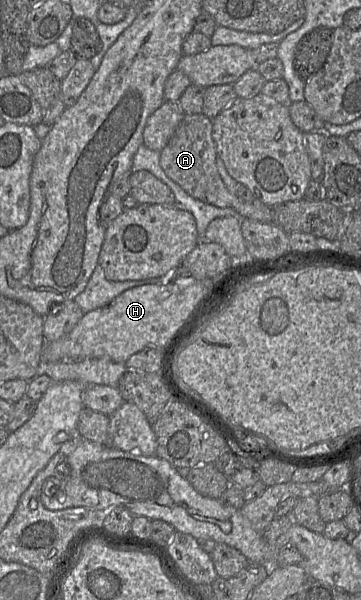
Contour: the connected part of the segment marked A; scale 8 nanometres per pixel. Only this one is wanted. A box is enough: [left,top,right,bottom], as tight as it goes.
[160,114,274,222]

